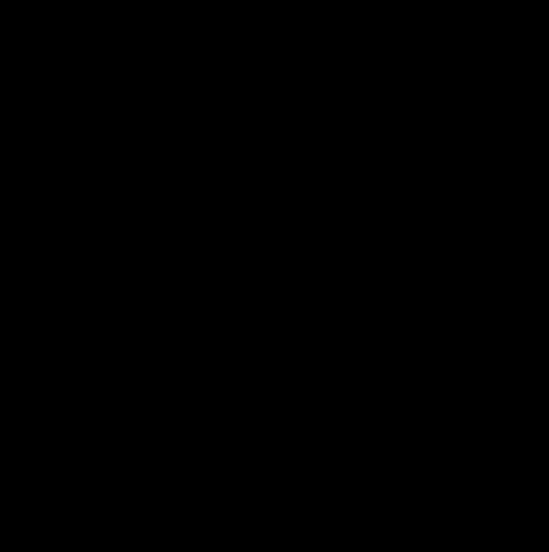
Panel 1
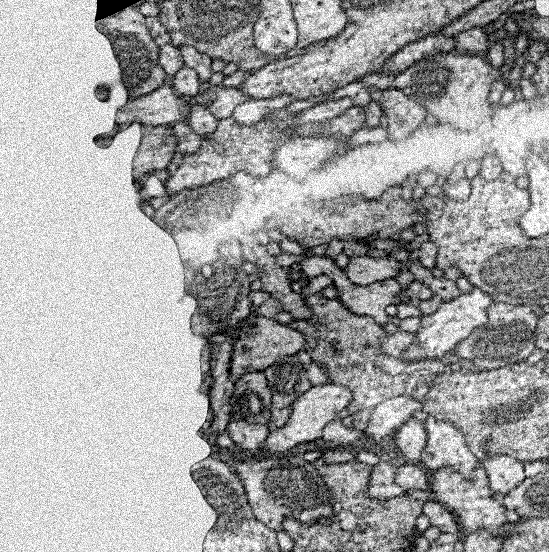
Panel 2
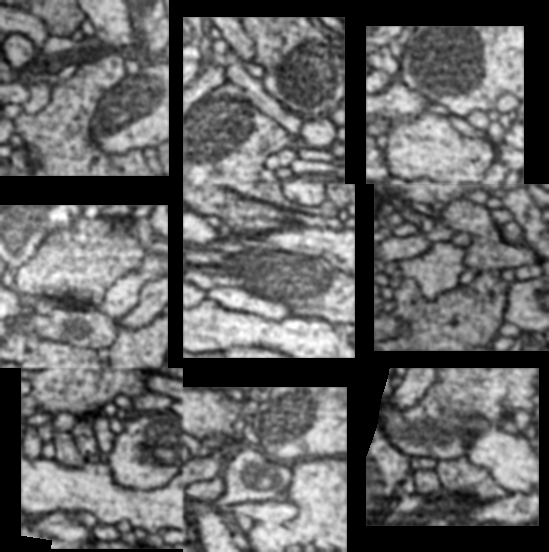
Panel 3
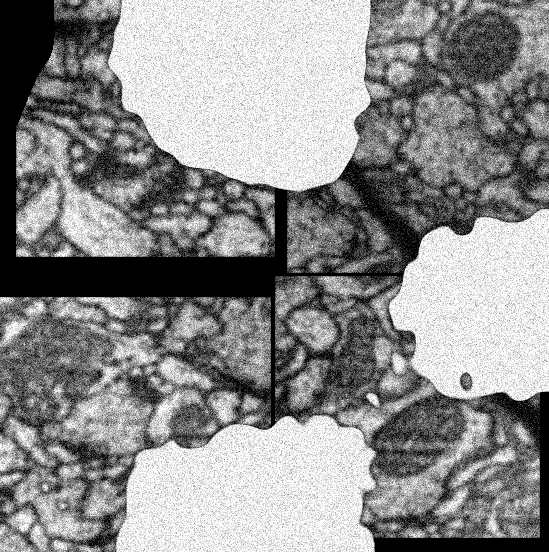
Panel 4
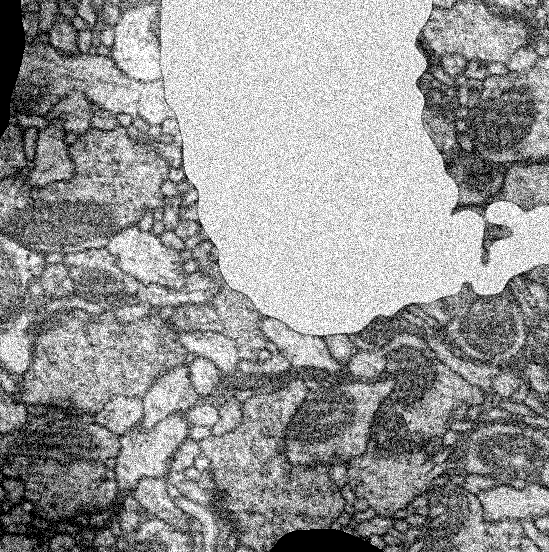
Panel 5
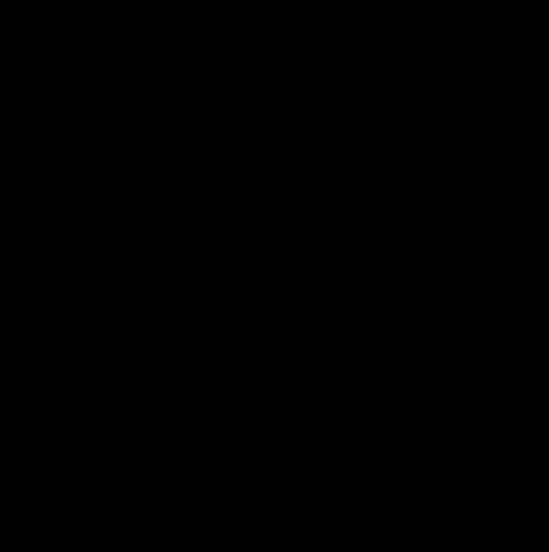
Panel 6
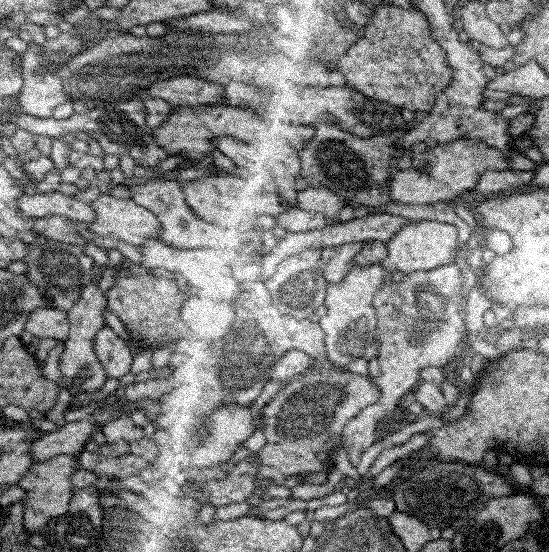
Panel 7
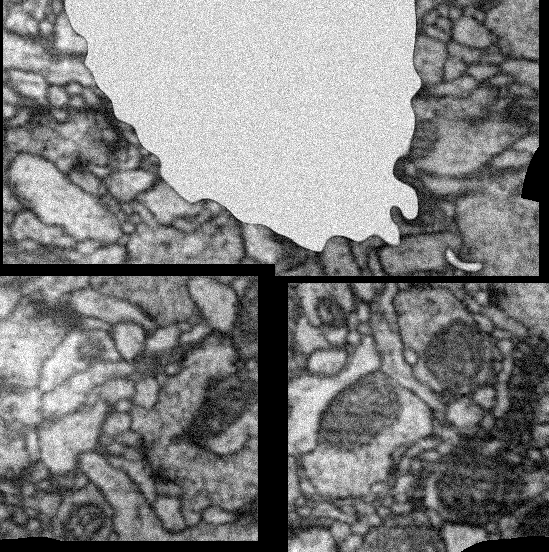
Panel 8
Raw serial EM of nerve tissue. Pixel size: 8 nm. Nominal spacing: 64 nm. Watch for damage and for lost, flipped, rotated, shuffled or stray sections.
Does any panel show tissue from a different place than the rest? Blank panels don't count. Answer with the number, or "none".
none

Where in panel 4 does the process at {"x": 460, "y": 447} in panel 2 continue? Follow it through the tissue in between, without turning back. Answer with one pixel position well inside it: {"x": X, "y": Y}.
{"x": 105, "y": 499}

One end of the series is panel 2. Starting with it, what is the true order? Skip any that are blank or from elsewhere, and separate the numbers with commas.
2, 5, 3, 8, 4, 7

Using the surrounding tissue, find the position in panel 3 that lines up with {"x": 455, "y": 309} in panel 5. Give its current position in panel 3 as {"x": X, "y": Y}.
{"x": 278, "y": 60}

